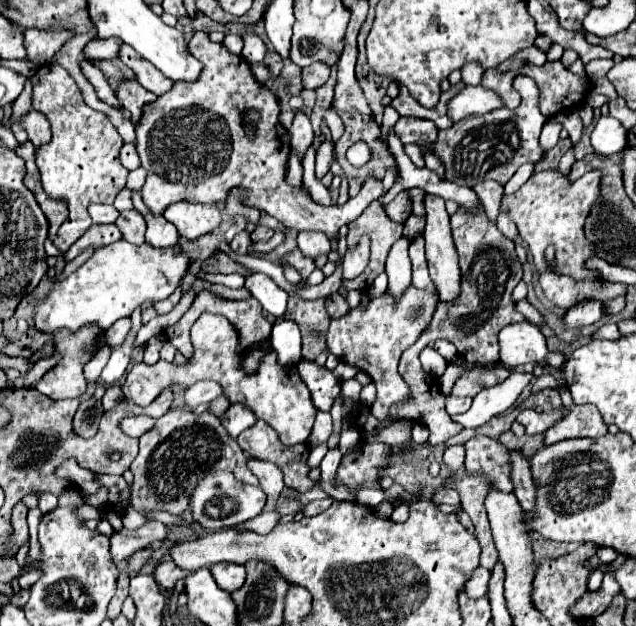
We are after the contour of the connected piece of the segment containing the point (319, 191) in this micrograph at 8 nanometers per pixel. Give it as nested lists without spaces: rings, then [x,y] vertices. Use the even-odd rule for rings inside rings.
[[[311,145],[302,162],[303,166],[303,184],[308,189],[310,196],[314,202],[322,206],[331,206],[334,203],[331,199],[331,194],[327,188],[315,175],[316,153]]]

